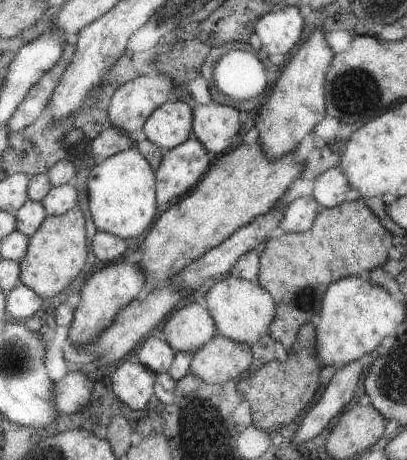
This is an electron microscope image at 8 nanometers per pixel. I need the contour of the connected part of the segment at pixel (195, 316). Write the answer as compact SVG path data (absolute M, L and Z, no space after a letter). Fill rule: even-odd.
M191 302L190 304L181 306L181 308L175 310L173 314L169 314L169 317L166 318L163 324L163 328L161 328L161 334L163 334L163 340L175 352L175 358L171 361L166 373L171 377L171 380L176 381L189 373L188 368L191 358L193 358L193 352L200 346L203 346L205 342L211 340L216 332L213 319L209 316L205 307Z

